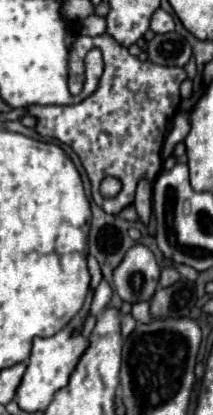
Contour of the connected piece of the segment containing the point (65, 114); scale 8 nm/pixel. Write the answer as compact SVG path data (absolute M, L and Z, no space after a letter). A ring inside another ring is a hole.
M76 35L70 47L70 61L82 61L92 47L98 47L104 57L104 73L98 89L76 105L30 105L26 107L26 113L38 119L36 131L40 135L54 137L74 149L92 183L92 197L96 205L100 205L106 213L116 215L134 203L134 193L142 179L154 181L162 171L160 149L168 121L180 105L180 83L184 81L184 69L170 67L168 85L168 67L132 57L128 49L120 47L110 35ZM104 177L116 177L122 183L122 191L116 197L106 199L100 195L100 183Z

